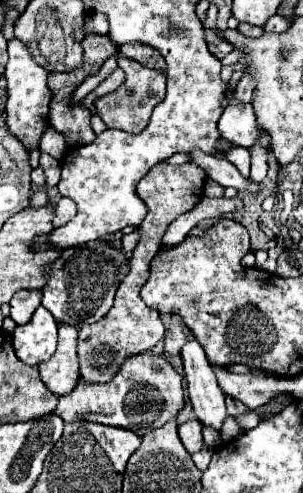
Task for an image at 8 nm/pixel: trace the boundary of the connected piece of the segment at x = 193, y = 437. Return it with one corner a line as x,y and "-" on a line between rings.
190,420
182,426
178,426
178,434
180,434
180,440
184,444
184,448
194,454
194,452
200,452
204,448
204,438
202,438
202,424
198,420

